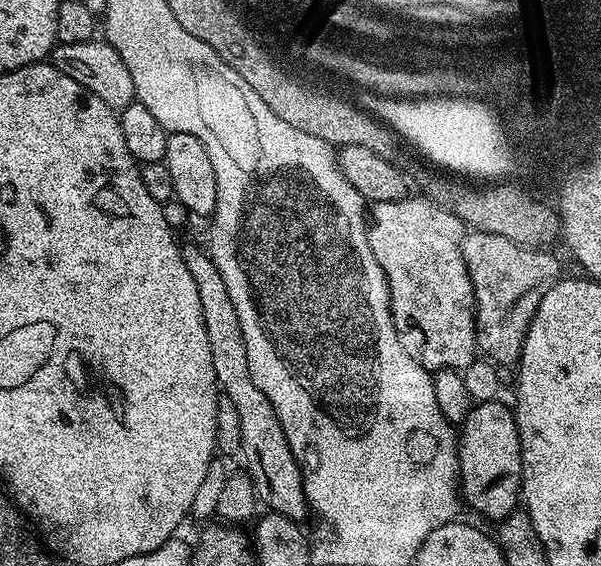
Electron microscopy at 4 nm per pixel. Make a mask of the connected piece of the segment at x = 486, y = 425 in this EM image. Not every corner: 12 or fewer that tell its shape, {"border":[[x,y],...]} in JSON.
{"border":[[471,405],[458,428],[465,505],[499,522],[522,500],[516,413]]}

